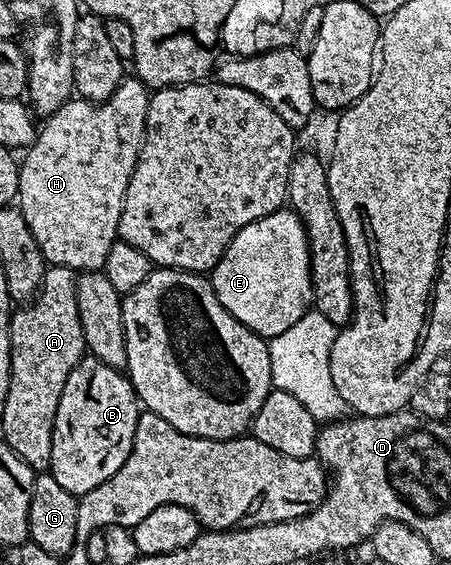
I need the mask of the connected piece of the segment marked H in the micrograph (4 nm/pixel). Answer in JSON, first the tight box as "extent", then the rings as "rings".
{"extent":[17,77,149,273],"rings":[[[138,77],[124,78],[117,90],[111,97],[103,103],[91,103],[87,99],[72,97],[66,103],[61,104],[54,113],[46,116],[42,120],[41,126],[37,131],[37,138],[30,147],[26,148],[22,156],[19,168],[19,198],[17,206],[25,217],[25,225],[29,225],[29,233],[37,241],[44,259],[53,267],[67,267],[76,273],[85,271],[102,271],[105,265],[105,257],[109,257],[109,249],[117,241],[119,234],[119,222],[121,221],[121,209],[125,201],[125,189],[129,185],[129,177],[135,168],[135,162],[139,156],[139,150],[143,144],[143,135],[147,132],[147,101],[149,98],[149,88],[142,83]]]}

